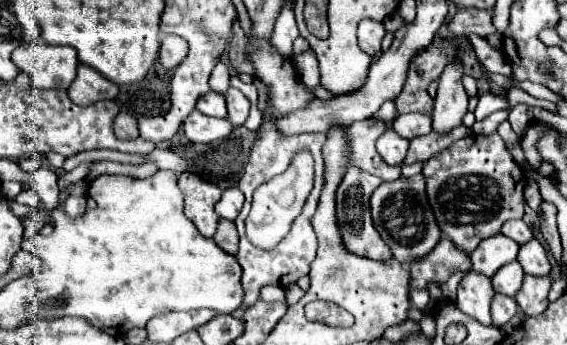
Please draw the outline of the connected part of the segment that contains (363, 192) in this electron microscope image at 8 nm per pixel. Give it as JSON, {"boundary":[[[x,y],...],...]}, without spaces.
{"boundary":[[[349,167],[337,187],[337,197],[335,197],[337,225],[341,229],[341,239],[345,241],[345,249],[349,249],[349,253],[359,255],[359,257],[369,257],[373,261],[389,261],[393,255],[389,247],[383,243],[383,239],[379,237],[379,233],[375,231],[371,223],[371,211],[369,211],[369,197],[379,187],[379,183],[381,183],[379,177],[359,171],[357,167]]]}

